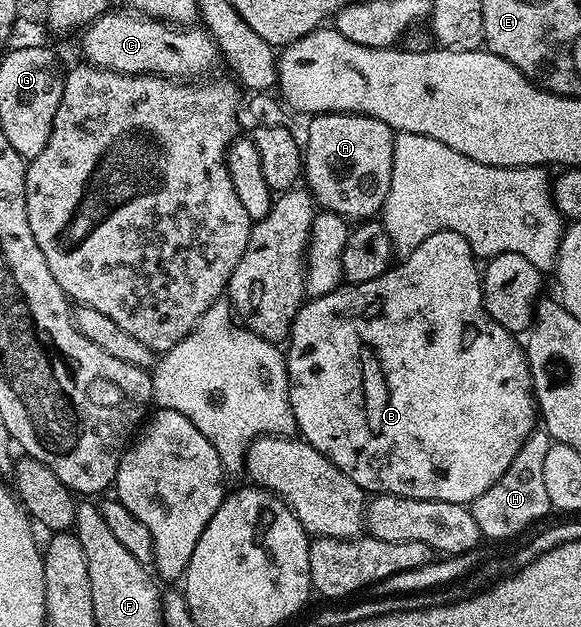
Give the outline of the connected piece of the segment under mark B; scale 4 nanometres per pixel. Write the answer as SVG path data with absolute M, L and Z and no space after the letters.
M441 230L437 234L429 234L421 246L417 246L377 278L360 284L344 283L329 294L308 299L291 323L291 335L285 344L285 359L287 381L291 387L289 402L295 415L298 435L321 454L325 454L333 466L353 478L353 482L357 482L364 493L470 505L472 500L485 494L485 490L489 490L489 486L493 486L493 482L497 482L505 470L509 470L509 462L517 458L517 450L521 450L524 442L536 431L537 405L524 345L520 341L518 344L513 333L493 322L493 318L489 318L483 309L481 268L475 263L477 257L461 234L453 230Z

